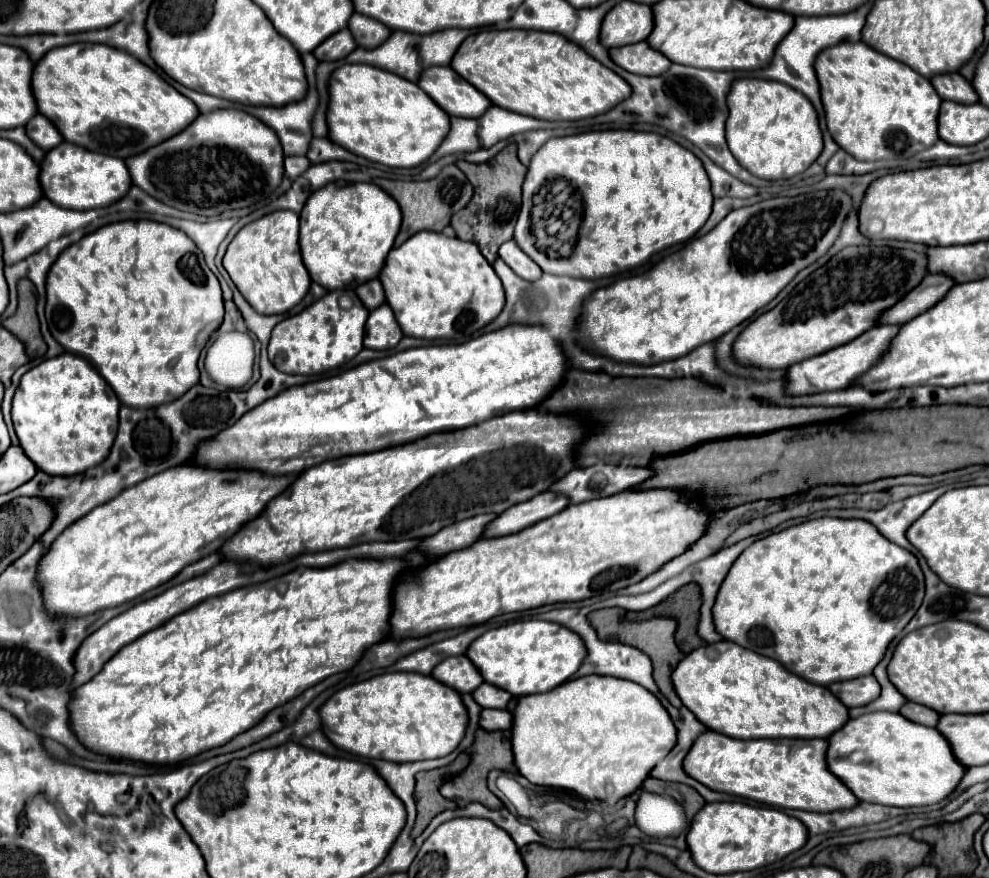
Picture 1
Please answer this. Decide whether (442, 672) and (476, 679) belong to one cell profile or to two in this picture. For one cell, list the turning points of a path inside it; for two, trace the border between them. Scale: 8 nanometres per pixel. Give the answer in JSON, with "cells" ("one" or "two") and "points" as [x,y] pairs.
{"cells":"one","points":[[461,680],[466,687]]}

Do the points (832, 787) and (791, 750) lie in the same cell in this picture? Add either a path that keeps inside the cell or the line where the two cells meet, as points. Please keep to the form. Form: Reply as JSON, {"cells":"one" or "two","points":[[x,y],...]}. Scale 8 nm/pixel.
{"cells":"one","points":[[815,765]]}

